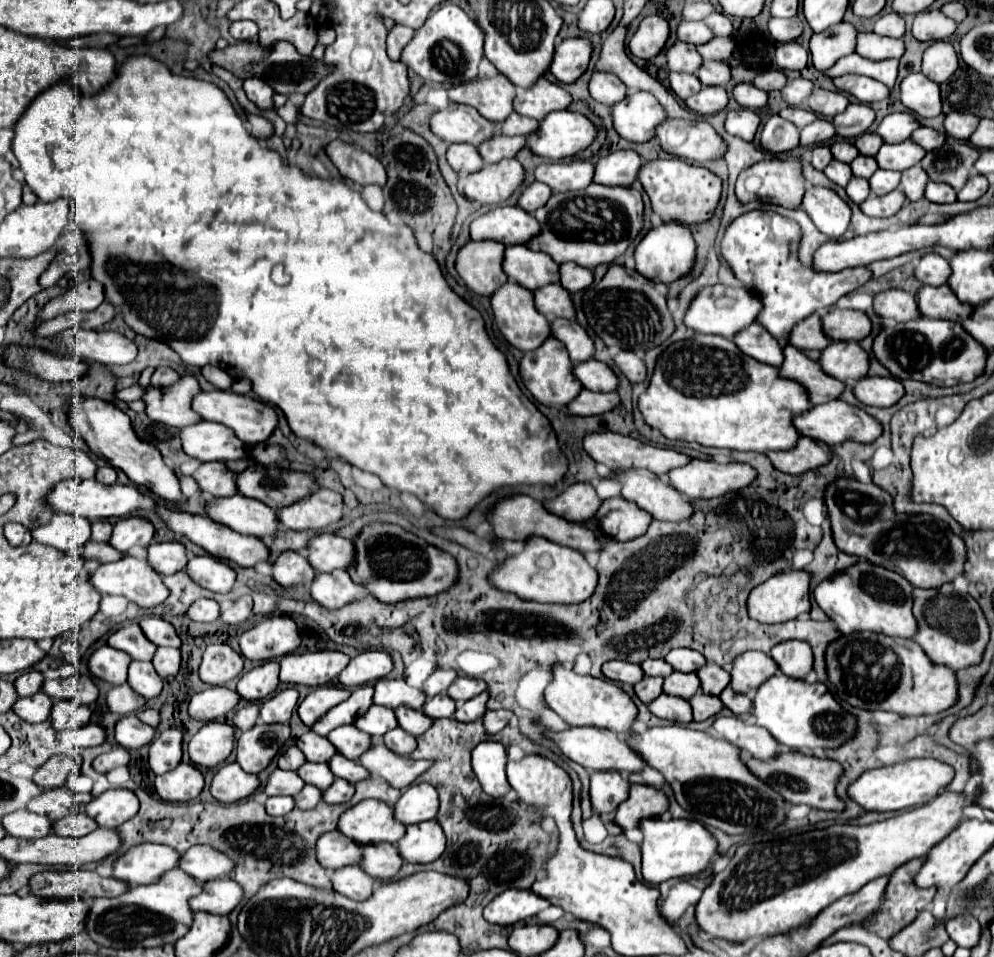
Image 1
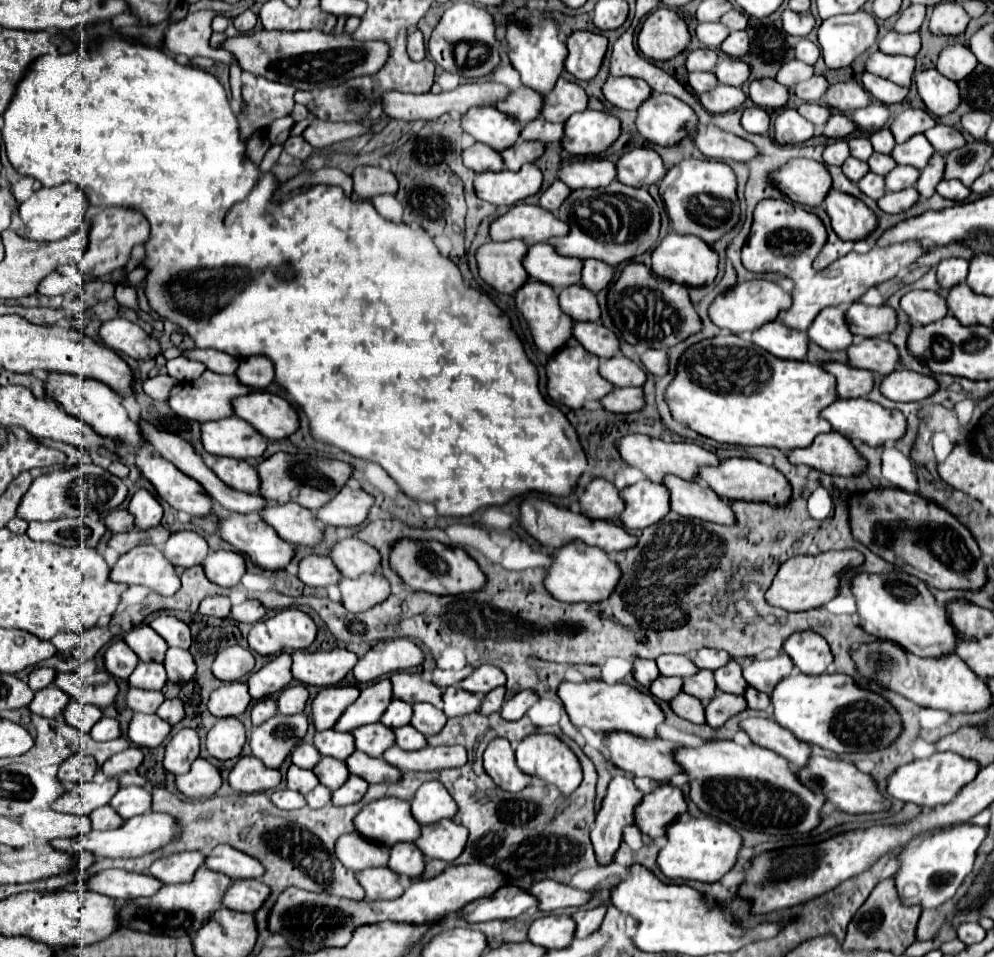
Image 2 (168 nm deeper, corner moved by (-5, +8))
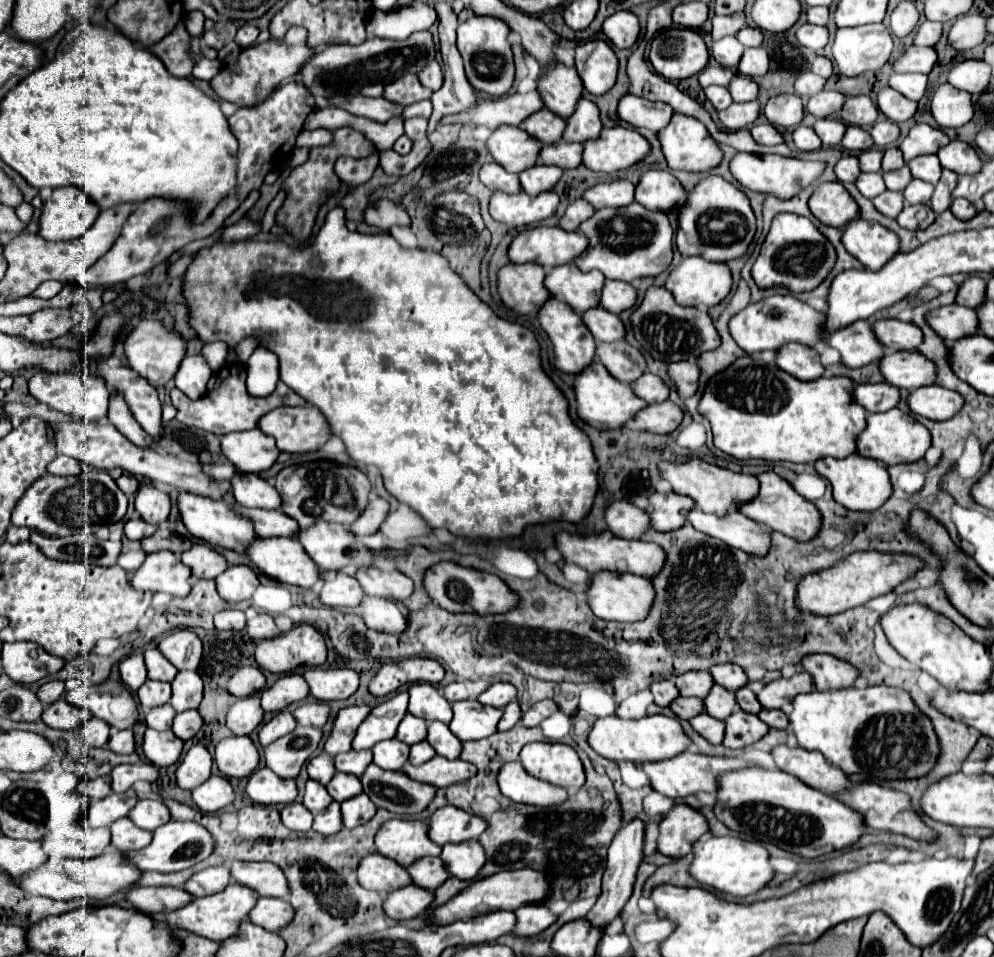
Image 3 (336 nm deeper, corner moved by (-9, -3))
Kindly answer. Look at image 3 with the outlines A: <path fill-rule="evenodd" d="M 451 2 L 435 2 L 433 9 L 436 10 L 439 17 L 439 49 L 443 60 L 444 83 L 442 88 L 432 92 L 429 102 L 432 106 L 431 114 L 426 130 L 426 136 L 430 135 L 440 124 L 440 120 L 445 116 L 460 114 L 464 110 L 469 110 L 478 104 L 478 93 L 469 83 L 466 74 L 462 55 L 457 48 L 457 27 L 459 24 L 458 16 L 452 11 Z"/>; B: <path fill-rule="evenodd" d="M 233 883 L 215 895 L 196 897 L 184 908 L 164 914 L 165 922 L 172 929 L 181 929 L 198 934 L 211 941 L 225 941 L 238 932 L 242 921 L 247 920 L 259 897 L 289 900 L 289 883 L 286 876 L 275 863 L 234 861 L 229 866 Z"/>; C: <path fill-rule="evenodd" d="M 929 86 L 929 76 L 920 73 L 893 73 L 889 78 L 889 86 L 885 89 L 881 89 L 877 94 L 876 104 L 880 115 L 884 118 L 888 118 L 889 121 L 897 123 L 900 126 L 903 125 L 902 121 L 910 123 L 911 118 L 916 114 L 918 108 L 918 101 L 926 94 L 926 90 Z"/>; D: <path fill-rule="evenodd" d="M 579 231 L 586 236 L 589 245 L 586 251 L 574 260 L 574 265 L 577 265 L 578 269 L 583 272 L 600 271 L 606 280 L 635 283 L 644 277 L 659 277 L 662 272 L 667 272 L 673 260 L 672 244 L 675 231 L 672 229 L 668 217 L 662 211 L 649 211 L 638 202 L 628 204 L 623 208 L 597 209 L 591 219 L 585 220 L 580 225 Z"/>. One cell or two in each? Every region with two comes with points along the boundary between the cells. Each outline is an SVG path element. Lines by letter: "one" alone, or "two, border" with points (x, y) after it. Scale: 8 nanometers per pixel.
A: one
B: two, border (233, 882), (248, 886), (259, 896)
C: two, border (889, 86), (903, 94), (917, 102)
D: one

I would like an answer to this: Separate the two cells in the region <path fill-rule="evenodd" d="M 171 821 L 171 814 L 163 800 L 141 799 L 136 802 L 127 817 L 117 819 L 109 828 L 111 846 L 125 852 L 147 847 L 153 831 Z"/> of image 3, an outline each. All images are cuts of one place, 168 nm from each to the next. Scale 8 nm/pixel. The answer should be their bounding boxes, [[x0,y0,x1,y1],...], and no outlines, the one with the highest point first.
[[128,798,171,832],[109,816,153,854]]

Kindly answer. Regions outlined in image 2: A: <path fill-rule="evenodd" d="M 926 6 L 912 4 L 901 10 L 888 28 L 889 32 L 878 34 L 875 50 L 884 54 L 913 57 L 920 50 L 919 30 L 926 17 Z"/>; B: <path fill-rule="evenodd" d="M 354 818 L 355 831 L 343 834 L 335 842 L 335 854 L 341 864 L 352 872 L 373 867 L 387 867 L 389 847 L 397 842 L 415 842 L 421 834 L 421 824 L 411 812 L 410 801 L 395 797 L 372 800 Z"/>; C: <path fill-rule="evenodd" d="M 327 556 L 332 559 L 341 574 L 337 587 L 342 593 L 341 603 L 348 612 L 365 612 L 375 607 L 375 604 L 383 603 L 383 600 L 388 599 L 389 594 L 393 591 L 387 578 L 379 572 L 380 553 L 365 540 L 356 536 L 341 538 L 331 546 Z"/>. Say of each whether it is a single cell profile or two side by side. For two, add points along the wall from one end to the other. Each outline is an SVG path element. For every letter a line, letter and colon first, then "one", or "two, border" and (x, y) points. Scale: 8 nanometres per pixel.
A: two, border (891, 26), (895, 31), (902, 33), (918, 32)
B: two, border (354, 831), (357, 831), (365, 838), (388, 847)
C: two, border (378, 571), (366, 572), (355, 578), (341, 577)

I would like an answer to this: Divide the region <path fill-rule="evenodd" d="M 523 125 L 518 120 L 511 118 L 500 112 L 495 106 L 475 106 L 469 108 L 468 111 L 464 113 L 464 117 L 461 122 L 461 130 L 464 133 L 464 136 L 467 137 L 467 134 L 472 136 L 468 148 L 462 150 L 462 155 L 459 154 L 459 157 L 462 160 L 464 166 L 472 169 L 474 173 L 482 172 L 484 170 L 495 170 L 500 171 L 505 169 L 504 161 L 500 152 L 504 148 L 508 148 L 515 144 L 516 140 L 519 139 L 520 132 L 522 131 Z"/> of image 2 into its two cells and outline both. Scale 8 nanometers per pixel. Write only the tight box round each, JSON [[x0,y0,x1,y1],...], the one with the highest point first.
[[461,106,523,153],[459,141,505,173]]

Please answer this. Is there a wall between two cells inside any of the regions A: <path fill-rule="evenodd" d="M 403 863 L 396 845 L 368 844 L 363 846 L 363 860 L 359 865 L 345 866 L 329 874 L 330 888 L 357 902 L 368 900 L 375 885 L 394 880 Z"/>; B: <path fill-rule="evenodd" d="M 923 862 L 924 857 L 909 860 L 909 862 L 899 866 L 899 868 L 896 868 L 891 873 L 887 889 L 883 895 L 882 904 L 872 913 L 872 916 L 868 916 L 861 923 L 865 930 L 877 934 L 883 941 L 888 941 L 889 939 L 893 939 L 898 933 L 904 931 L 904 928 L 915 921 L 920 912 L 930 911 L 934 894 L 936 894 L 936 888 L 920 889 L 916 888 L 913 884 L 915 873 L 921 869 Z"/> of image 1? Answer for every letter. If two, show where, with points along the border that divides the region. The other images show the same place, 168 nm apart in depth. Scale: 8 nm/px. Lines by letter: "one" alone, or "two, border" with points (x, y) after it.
A: two, border (359, 865), (368, 873), (378, 882)
B: one

